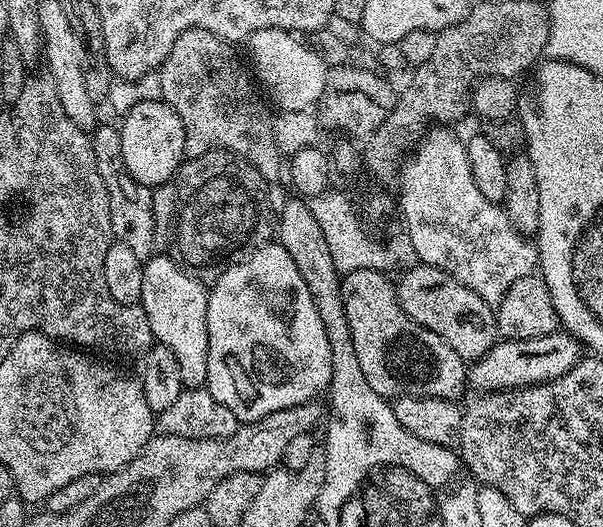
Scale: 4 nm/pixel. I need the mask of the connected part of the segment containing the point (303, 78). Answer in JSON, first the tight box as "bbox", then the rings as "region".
{"bbox":[245,29,325,111],"region":[[[261,29],[245,41],[247,55],[251,58],[250,70],[265,95],[267,90],[266,98],[279,111],[305,111],[314,108],[321,97],[321,89],[325,89],[323,62],[312,53],[304,40],[302,43],[299,39],[302,38],[289,31]]]}

